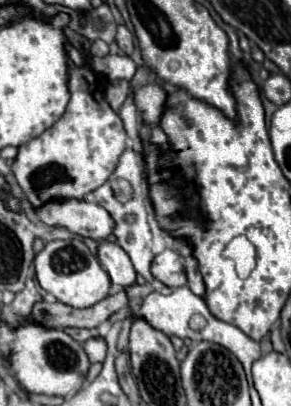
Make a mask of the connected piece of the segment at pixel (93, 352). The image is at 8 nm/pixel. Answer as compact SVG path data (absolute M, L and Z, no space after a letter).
M90 338L84 344L84 350L86 350L90 362L102 362L106 358L106 342L102 338Z

